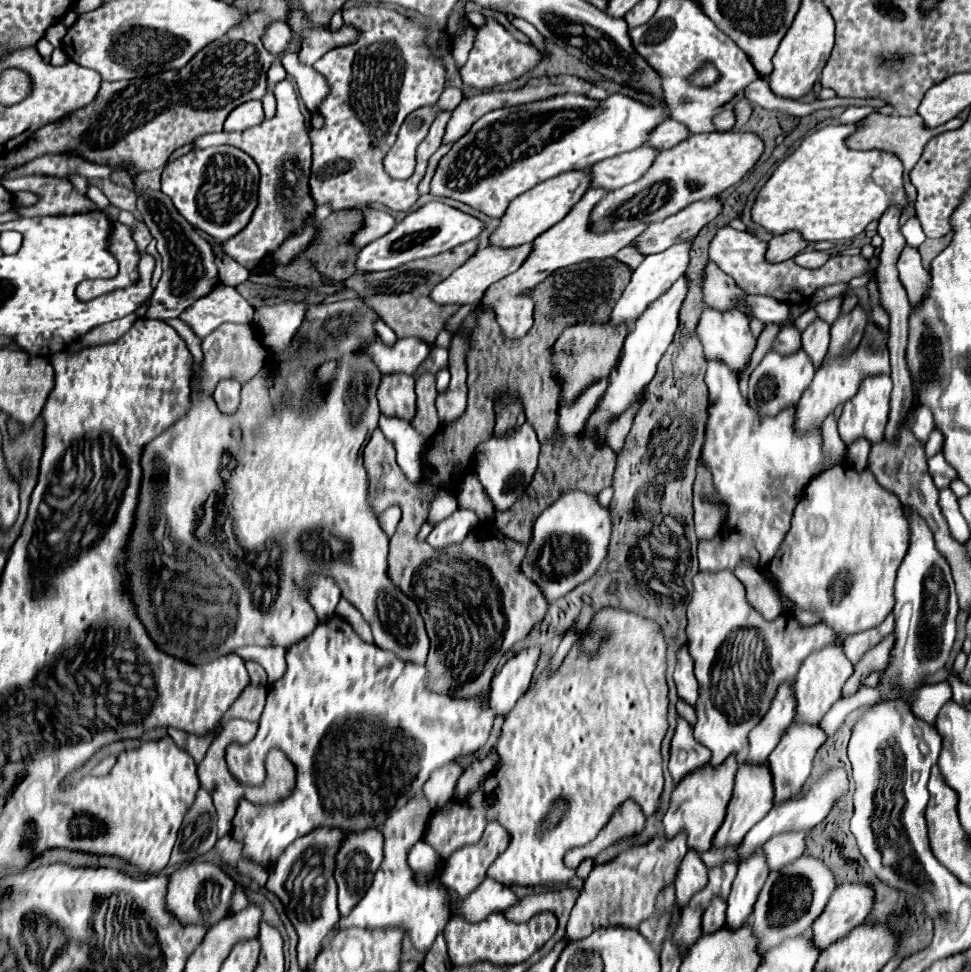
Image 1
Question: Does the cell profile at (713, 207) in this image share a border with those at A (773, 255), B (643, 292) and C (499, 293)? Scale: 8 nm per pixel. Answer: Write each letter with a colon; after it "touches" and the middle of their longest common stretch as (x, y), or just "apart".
A: apart
B: touches (669, 246)
C: touches (639, 235)

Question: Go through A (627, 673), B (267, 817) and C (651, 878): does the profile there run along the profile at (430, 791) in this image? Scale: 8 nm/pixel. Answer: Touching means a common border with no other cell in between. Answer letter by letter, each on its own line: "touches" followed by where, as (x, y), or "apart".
A: touches (443, 806)
B: touches (432, 773)
C: apart

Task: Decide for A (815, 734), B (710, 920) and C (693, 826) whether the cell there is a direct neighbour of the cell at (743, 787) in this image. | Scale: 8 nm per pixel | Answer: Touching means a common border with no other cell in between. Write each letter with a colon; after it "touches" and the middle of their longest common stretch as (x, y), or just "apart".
A: touches (772, 780)
B: apart
C: touches (727, 804)

